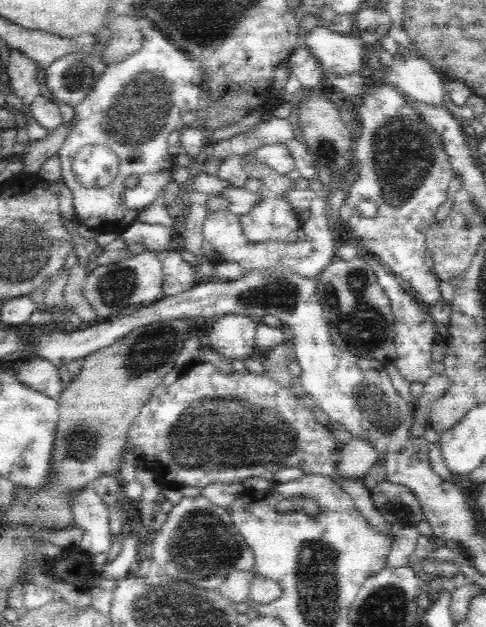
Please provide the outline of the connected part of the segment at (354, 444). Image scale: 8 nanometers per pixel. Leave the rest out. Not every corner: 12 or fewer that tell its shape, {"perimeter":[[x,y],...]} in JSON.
{"perimeter":[[368,438],[342,447],[334,483],[363,478],[377,460]]}

